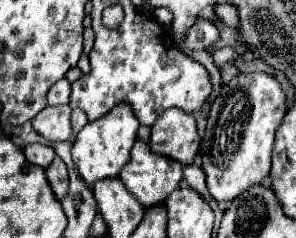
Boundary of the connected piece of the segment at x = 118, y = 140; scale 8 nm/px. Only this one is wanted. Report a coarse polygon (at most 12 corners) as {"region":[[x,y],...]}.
{"region":[[128,105],[88,123],[72,159],[86,185],[118,177],[140,123]]}

